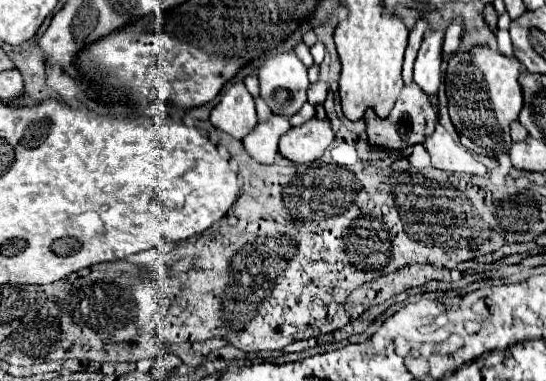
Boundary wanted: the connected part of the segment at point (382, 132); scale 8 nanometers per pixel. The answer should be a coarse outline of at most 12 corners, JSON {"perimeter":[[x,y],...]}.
{"perimeter":[[405,84],[391,114],[365,112],[369,142],[407,148],[425,142],[437,110]]}

